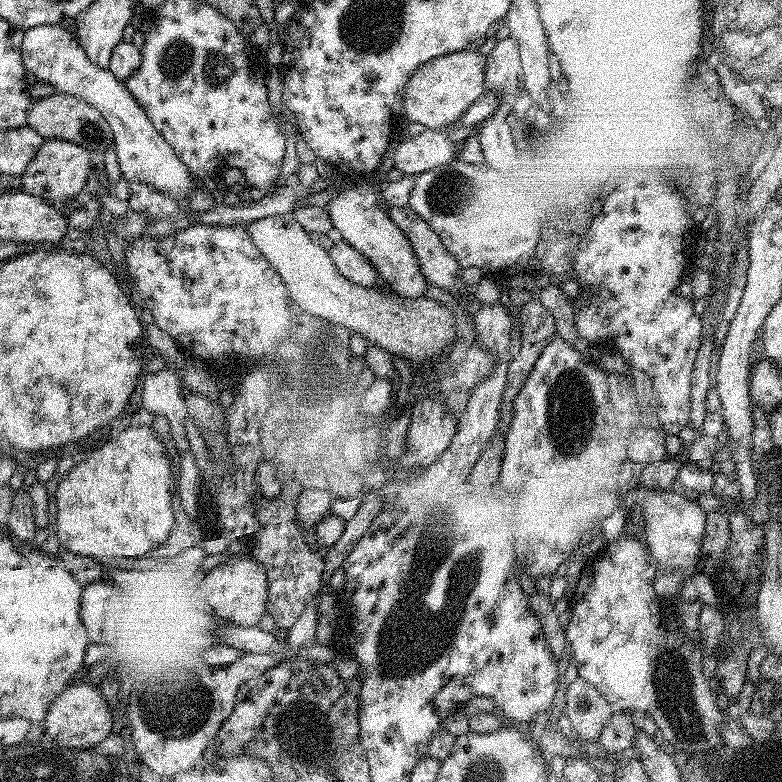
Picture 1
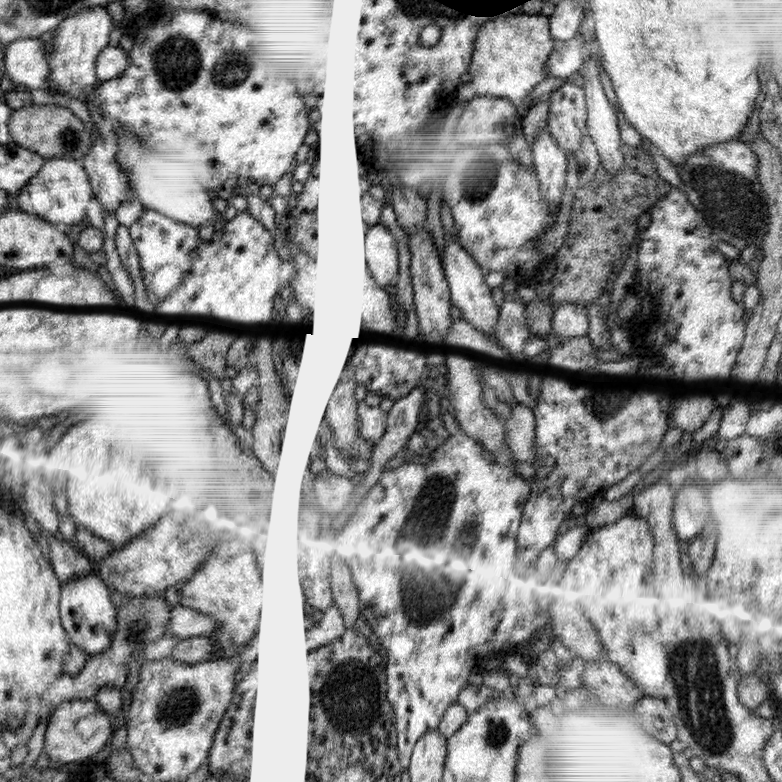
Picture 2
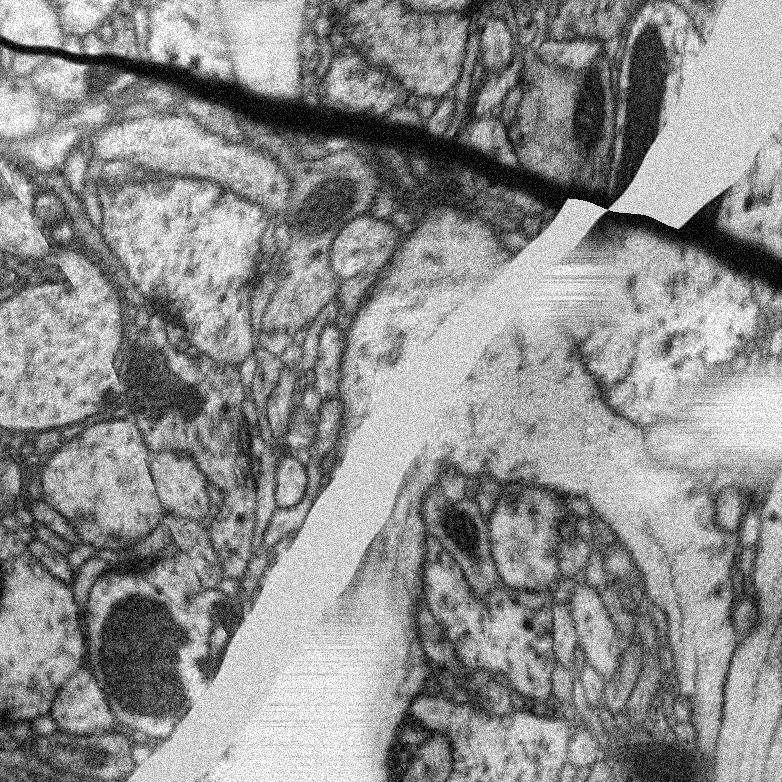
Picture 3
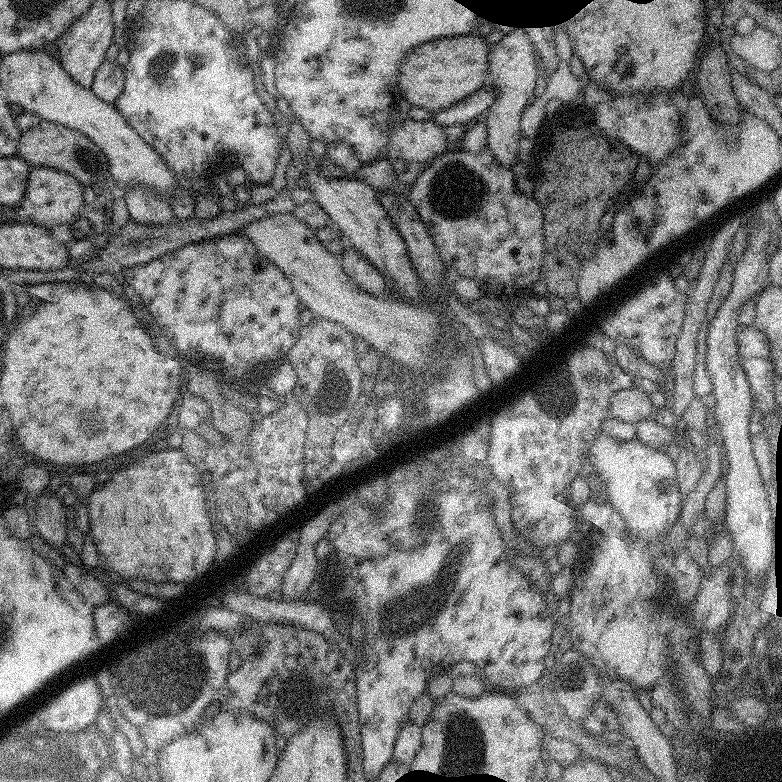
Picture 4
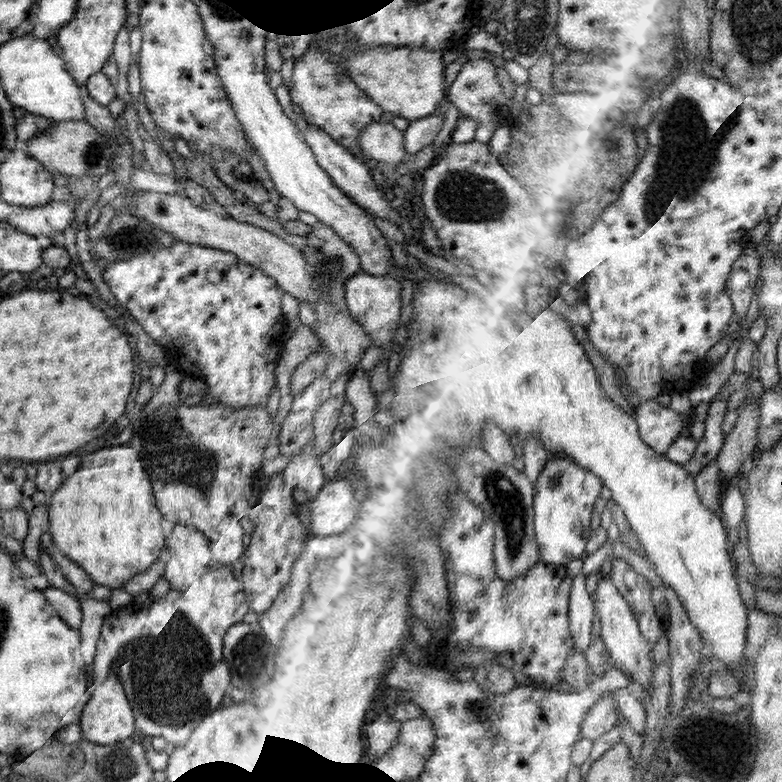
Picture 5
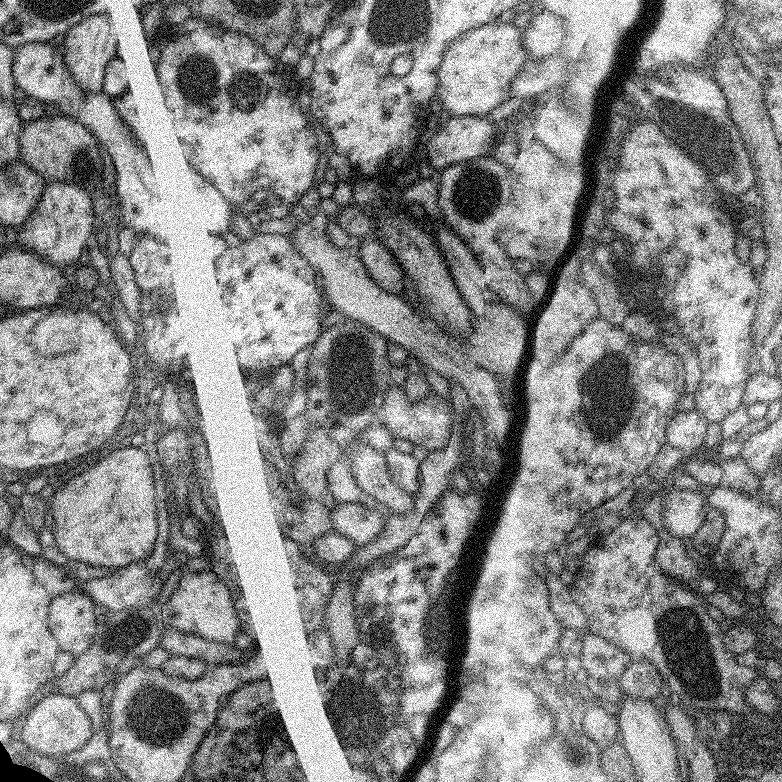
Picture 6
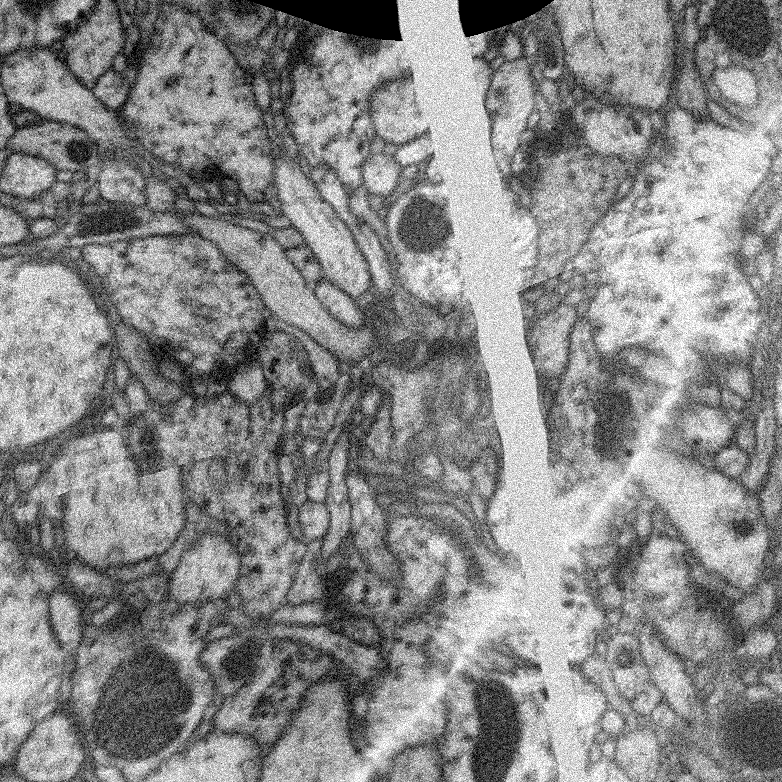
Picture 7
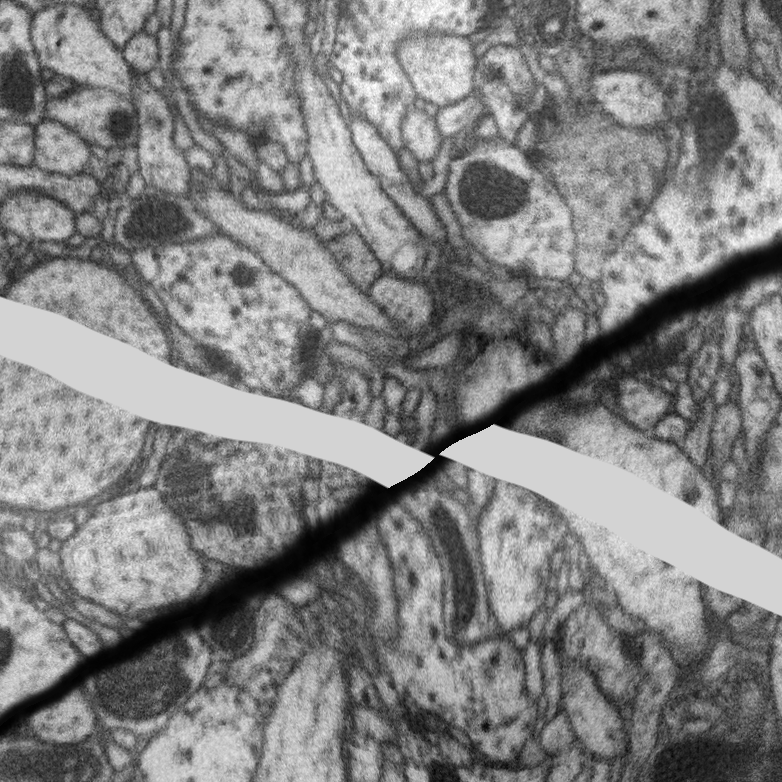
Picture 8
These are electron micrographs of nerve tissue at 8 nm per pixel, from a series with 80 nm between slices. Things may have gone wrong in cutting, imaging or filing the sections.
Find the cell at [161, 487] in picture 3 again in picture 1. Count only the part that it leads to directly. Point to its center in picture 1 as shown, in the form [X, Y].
[237, 590]

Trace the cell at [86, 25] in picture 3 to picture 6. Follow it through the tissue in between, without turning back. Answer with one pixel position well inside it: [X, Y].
[88, 50]

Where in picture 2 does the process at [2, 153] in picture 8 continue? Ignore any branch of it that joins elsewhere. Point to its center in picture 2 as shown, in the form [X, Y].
[10, 168]

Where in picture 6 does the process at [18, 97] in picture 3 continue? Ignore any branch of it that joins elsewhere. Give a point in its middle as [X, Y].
[60, 233]

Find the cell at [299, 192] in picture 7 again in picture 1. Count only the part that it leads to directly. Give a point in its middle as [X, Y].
[365, 226]

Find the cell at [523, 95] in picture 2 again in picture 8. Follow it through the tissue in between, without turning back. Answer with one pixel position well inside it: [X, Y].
[440, 69]

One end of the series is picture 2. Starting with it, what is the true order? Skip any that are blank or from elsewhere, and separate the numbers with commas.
2, 6, 1, 4, 7, 8, 5, 3

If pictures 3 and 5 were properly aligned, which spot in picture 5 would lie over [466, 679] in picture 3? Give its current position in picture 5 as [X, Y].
[464, 656]

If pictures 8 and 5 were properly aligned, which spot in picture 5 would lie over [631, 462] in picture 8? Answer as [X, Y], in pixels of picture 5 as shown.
[648, 481]

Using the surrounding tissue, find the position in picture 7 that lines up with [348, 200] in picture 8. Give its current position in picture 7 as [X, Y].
[303, 219]

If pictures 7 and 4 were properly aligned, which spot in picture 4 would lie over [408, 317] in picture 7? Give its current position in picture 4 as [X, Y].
[452, 294]

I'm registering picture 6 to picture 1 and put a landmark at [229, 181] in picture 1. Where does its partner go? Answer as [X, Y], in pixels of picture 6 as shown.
[261, 198]

